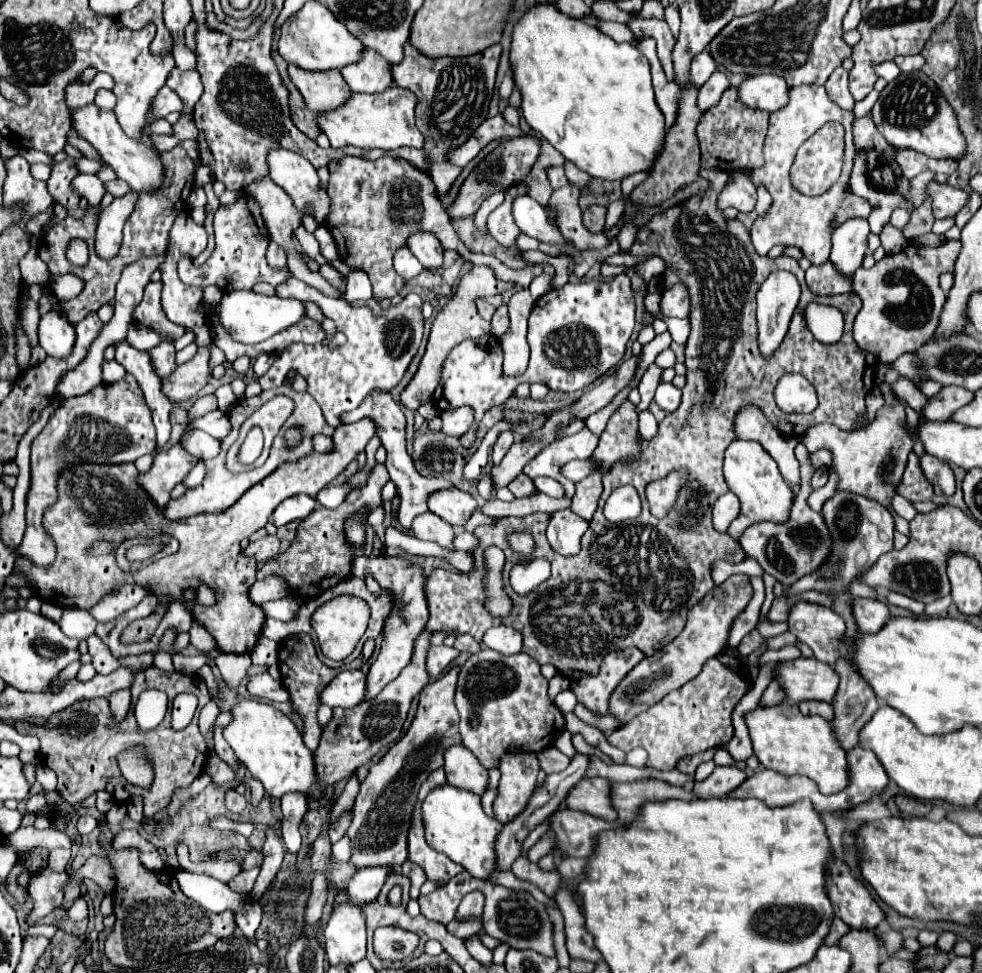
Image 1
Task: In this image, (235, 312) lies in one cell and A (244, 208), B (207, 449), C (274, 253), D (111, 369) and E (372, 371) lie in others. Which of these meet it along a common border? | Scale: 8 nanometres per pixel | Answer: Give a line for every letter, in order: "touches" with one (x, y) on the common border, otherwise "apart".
A: touches (237, 289)
B: apart
C: apart
D: apart
E: touches (291, 295)

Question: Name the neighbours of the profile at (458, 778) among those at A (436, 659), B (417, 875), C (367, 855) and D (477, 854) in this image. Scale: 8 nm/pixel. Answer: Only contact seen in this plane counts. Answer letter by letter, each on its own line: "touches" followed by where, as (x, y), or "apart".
A: apart
B: apart
C: touches (446, 751)
D: touches (464, 790)

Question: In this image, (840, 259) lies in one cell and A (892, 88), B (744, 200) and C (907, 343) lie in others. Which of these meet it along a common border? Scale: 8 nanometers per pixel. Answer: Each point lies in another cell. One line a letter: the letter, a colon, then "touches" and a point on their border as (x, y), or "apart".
A: apart
B: apart
C: touches (856, 270)

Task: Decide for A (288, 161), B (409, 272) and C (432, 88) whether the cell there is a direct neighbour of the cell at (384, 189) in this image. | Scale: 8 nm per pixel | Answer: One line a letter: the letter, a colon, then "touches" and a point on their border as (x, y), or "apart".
A: touches (330, 208)
B: touches (394, 267)
C: touches (433, 183)

